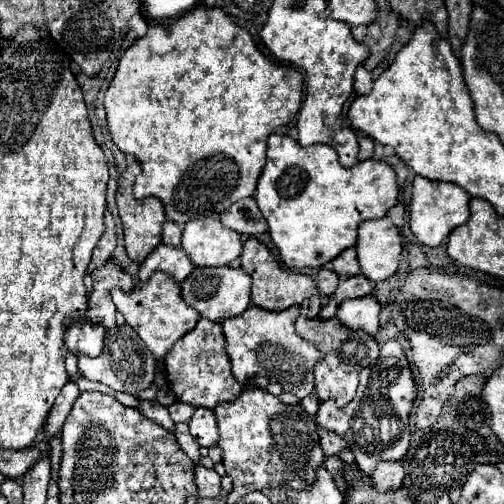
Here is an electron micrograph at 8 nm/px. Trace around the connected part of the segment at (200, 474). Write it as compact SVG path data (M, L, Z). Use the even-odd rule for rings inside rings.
M201 464L195 468L195 478L197 478L197 494L199 496L217 496L221 490L221 476L215 470L207 470Z

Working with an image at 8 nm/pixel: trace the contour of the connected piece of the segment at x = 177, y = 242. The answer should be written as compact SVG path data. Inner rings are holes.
M165 222L163 224L163 244L181 248L181 226L175 222Z

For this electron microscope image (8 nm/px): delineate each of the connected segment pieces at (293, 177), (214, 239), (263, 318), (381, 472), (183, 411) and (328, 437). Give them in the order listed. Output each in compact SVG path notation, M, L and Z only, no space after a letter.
M271 134L267 140L267 164L257 180L255 200L263 218L269 226L271 242L277 246L281 260L291 270L303 268L323 268L339 252L355 246L357 226L365 220L383 218L391 206L395 206L399 196L399 184L393 168L387 162L363 160L353 168L343 168L337 160L337 152L327 144L299 146L289 136Z
M215 216L191 220L183 226L183 250L195 266L229 266L241 256L241 234L223 228Z
M249 306L241 316L223 320L223 334L227 340L227 354L233 364L233 376L237 382L245 384L247 380L261 376L281 384L283 392L291 392L297 398L305 398L315 392L313 368L319 362L321 352L305 342L295 332L295 318L299 314L297 306L291 306L283 312L267 312L257 306Z
M381 462L371 474L371 486L375 492L393 492L401 488L403 482L403 464L401 462Z
M179 400L169 406L169 414L171 414L171 420L175 424L179 424L179 422L185 422L187 424L191 420L193 412L195 412L195 408L191 404L185 404L185 402L179 402Z
M319 428L319 438L321 438L323 452L329 456L337 456L347 448L347 442L341 436L337 436L335 432L327 432L327 430Z

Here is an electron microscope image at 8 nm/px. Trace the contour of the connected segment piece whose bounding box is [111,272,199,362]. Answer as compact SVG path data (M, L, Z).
M155 272L147 284L137 284L133 288L135 292L125 294L119 288L111 290L113 302L117 306L117 312L123 314L125 322L139 334L139 338L147 344L147 348L153 352L157 362L165 360L165 354L173 348L173 344L191 332L199 320L199 312L195 312L191 306L187 306L181 298L179 284L173 282L167 274Z

